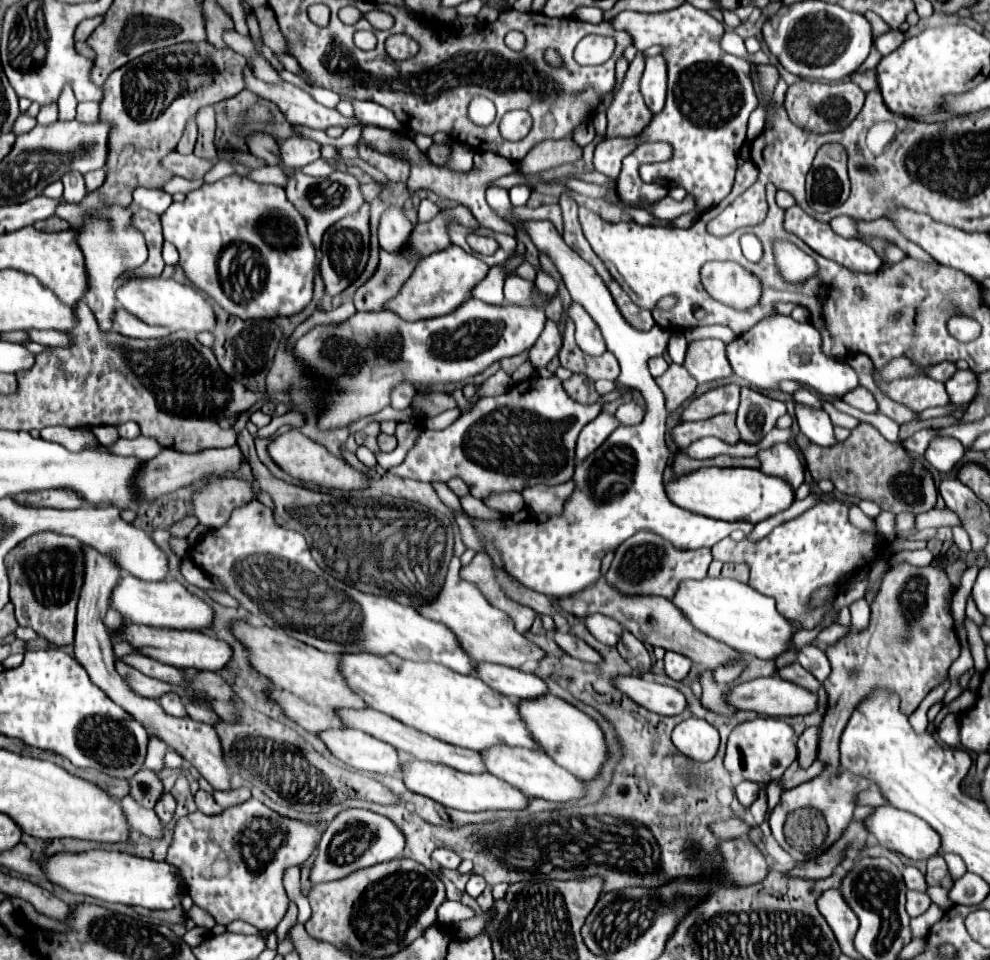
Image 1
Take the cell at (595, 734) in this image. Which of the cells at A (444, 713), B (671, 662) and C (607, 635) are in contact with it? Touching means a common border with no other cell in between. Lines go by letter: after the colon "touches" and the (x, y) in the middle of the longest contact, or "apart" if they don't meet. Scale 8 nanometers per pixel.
A: touches (528, 728)
B: apart
C: apart

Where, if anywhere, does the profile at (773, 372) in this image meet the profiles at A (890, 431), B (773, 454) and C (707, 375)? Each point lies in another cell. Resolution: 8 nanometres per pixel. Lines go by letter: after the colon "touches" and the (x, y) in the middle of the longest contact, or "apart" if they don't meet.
A: touches (837, 397)
B: apart
C: touches (728, 360)

